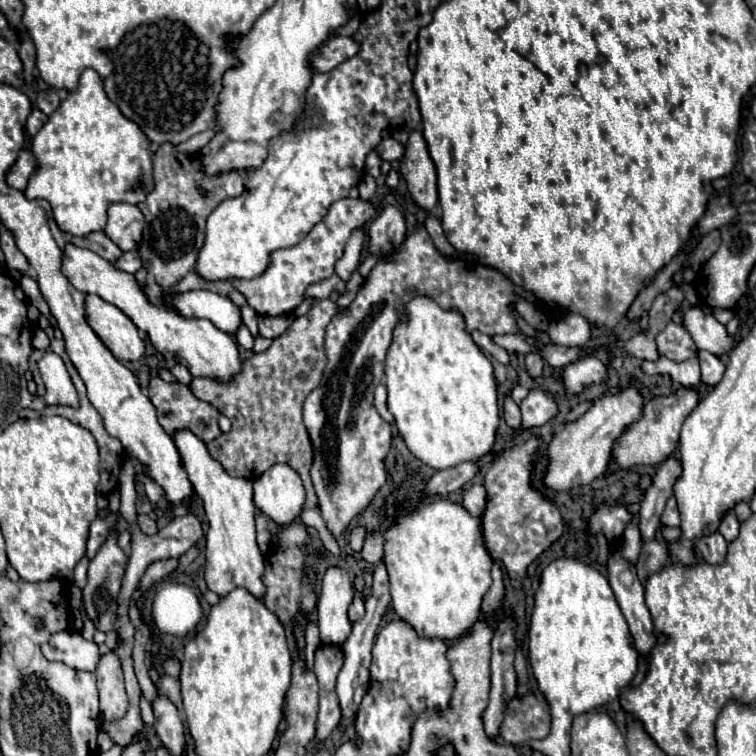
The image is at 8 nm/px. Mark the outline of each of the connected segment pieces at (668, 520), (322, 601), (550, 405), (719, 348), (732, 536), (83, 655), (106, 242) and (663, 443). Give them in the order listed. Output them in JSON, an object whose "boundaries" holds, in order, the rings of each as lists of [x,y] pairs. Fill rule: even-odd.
{"boundaries":[[[[669,497],[669,499],[667,499],[665,511],[663,511],[663,515],[661,515],[661,523],[663,523],[663,525],[669,525],[669,527],[677,527],[677,525],[679,525],[679,511],[677,511],[675,497]]],[[[329,567],[323,577],[321,595],[317,601],[317,625],[323,643],[341,645],[351,633],[347,607],[353,601],[353,583],[343,567]]],[[[535,389],[523,399],[521,413],[523,413],[521,427],[541,427],[557,413],[557,405],[549,393]]],[[[687,307],[683,311],[683,321],[697,349],[707,349],[713,355],[723,357],[735,347],[735,337],[729,335],[727,327],[711,313],[703,313],[699,307]]],[[[729,511],[729,513],[723,517],[721,527],[719,527],[719,533],[725,537],[727,543],[731,543],[731,541],[737,539],[737,535],[739,535],[739,521],[737,521],[737,517],[735,517],[733,511]]],[[[57,631],[41,645],[49,661],[61,661],[73,669],[95,671],[99,663],[99,649],[93,641],[83,639],[77,631]]],[[[95,231],[85,237],[71,237],[71,243],[77,247],[83,247],[83,249],[91,249],[93,253],[97,253],[99,257],[103,257],[111,263],[123,253],[103,231]]],[[[679,387],[667,397],[653,397],[651,401],[647,401],[643,405],[643,415],[635,423],[631,423],[621,433],[621,437],[615,439],[607,473],[615,473],[619,469],[633,469],[637,465],[661,465],[665,459],[669,459],[679,445],[683,421],[697,407],[697,403],[699,391],[691,387]]]]}

